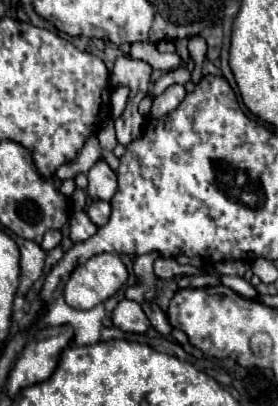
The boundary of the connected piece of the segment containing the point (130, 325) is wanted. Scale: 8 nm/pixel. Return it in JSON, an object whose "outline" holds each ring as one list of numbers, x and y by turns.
{"outline":[[126,298,114,308,112,322,116,328,120,328,124,332,134,332,134,334,144,334,150,326,140,304,134,300,126,300]]}

